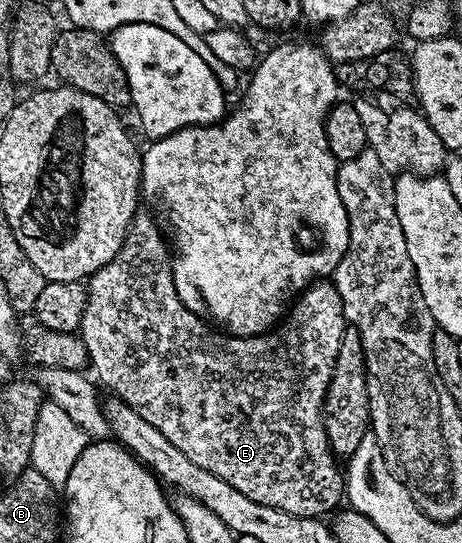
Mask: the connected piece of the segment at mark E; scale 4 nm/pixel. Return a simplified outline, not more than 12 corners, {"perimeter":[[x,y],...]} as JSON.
{"perimeter":[[135,214],[85,284],[89,366],[260,505],[333,512],[342,334],[315,281],[231,337]]}

